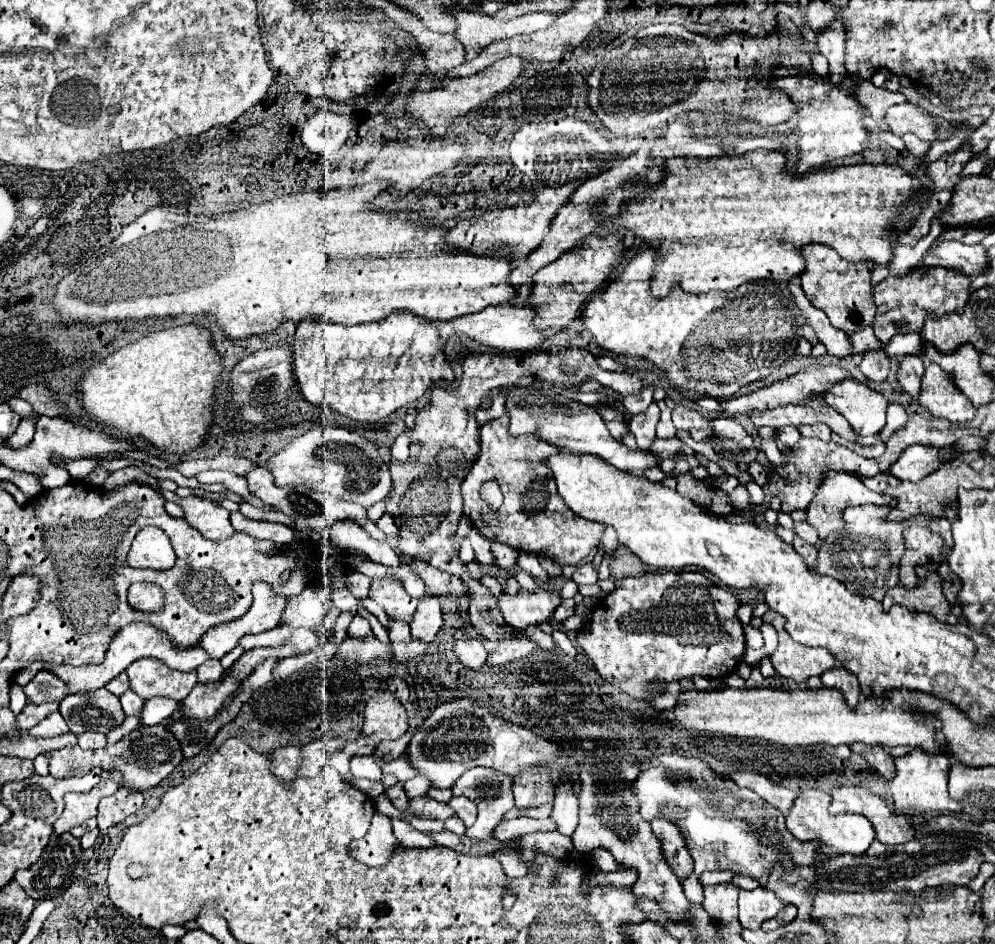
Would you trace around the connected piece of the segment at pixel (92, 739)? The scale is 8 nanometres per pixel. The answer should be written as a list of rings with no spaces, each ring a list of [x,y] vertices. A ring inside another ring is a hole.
[[[86,732],[78,736],[78,746],[80,748],[104,748],[108,744],[106,736],[100,732]]]

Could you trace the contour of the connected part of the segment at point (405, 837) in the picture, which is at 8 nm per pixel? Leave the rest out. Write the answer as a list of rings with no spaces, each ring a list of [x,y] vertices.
[[[394,820],[394,836],[404,848],[434,848],[436,846],[436,842],[428,834],[414,830],[410,824],[402,820]]]

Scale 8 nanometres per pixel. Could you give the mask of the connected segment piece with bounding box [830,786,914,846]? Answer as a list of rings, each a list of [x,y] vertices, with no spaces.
[[[846,786],[846,788],[832,790],[830,812],[832,814],[852,812],[852,814],[866,816],[876,830],[876,838],[884,846],[898,846],[914,840],[914,826],[910,818],[894,814],[880,796],[872,794],[866,788]]]

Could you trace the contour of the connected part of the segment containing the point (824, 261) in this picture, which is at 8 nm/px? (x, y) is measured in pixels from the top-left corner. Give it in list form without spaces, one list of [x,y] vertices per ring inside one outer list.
[[[826,244],[802,246],[800,254],[806,262],[804,272],[800,274],[800,284],[808,300],[818,310],[826,312],[826,316],[838,330],[858,332],[864,330],[866,326],[872,326],[877,307],[870,286],[870,264],[868,262],[850,264],[848,260],[842,260],[842,256],[838,256],[838,252]]]

